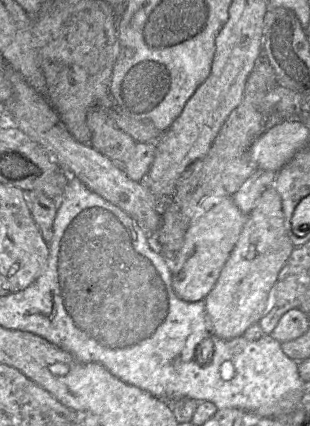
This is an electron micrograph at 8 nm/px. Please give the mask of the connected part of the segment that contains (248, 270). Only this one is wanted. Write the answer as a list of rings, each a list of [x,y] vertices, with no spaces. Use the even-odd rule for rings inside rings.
[[[274,185],[270,186],[248,215],[214,287],[204,299],[209,326],[215,336],[230,340],[243,336],[248,327],[258,323],[270,306],[279,272],[294,247],[286,232],[281,198]]]

